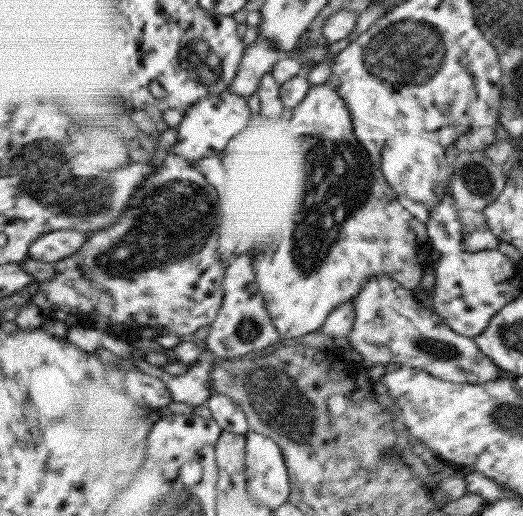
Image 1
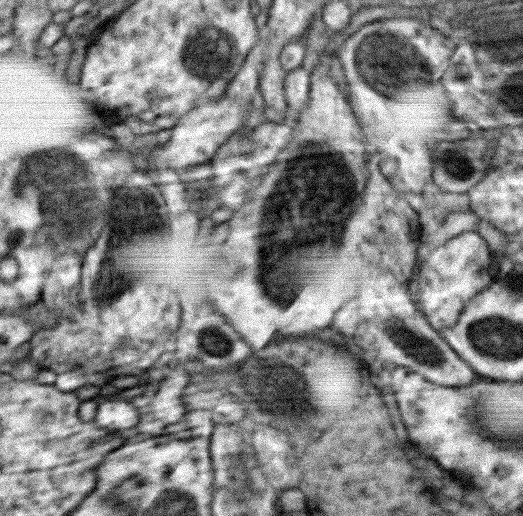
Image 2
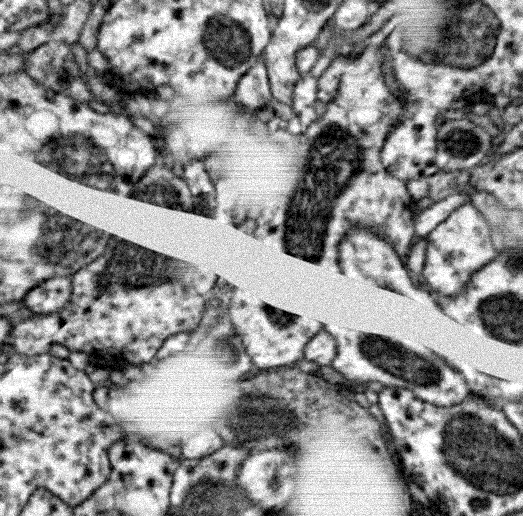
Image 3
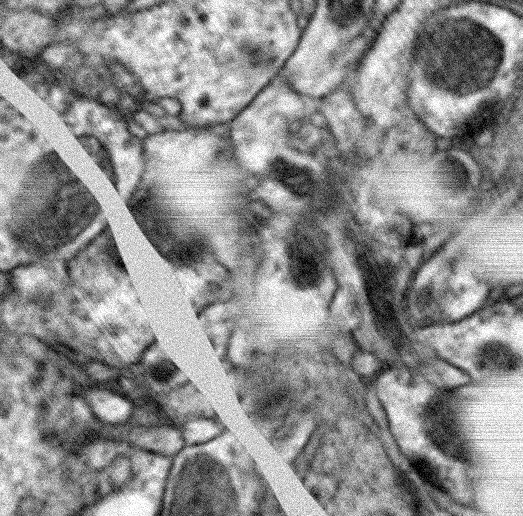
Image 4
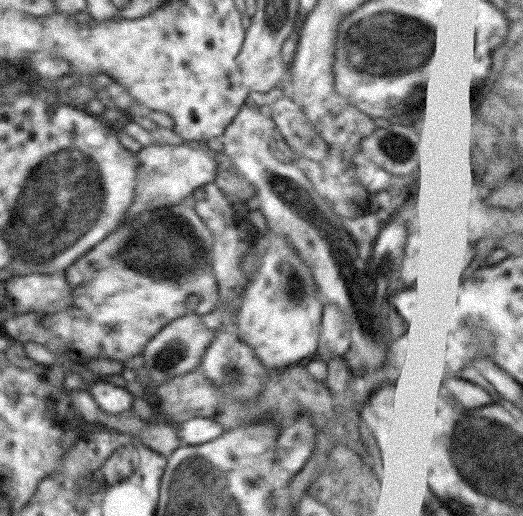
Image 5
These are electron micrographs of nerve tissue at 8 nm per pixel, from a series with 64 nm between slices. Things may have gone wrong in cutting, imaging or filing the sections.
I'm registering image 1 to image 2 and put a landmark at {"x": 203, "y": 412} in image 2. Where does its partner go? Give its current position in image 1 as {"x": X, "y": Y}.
{"x": 225, "y": 398}

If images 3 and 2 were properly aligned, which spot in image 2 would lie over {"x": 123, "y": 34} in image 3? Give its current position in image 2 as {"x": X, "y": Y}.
{"x": 105, "y": 69}

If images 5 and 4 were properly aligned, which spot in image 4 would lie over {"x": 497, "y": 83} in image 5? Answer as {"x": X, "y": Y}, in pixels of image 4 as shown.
{"x": 519, "y": 100}

